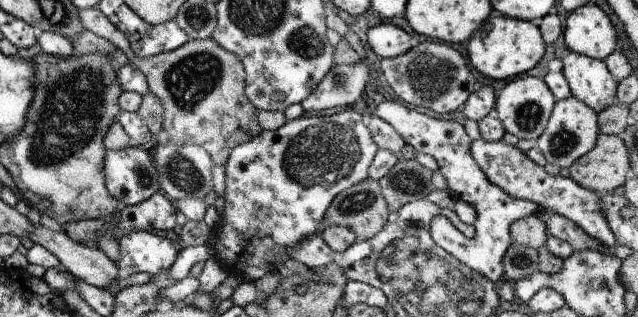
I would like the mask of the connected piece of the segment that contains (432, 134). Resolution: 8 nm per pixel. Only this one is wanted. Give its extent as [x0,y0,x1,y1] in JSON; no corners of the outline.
[374,100,540,283]

